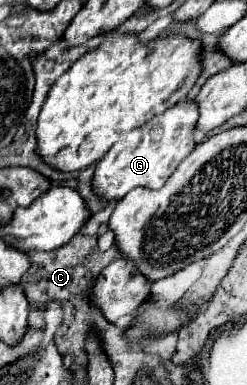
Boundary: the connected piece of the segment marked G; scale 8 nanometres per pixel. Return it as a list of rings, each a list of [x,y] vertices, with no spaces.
[[[183,100],[165,110],[163,114],[153,116],[149,122],[145,122],[145,126],[125,132],[121,140],[113,144],[113,148],[99,160],[95,168],[93,186],[97,194],[105,200],[121,200],[121,196],[125,196],[135,186],[161,188],[165,180],[173,174],[173,170],[195,150],[197,120],[199,106],[193,100]]]

